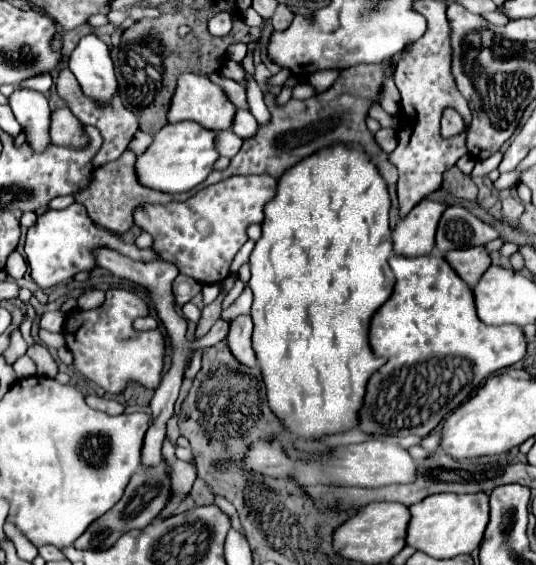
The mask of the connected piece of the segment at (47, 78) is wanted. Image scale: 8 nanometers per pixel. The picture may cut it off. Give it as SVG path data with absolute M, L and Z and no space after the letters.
M43 73L23 81L20 84L20 87L45 93L51 88L52 83L53 81L51 75L49 73Z

